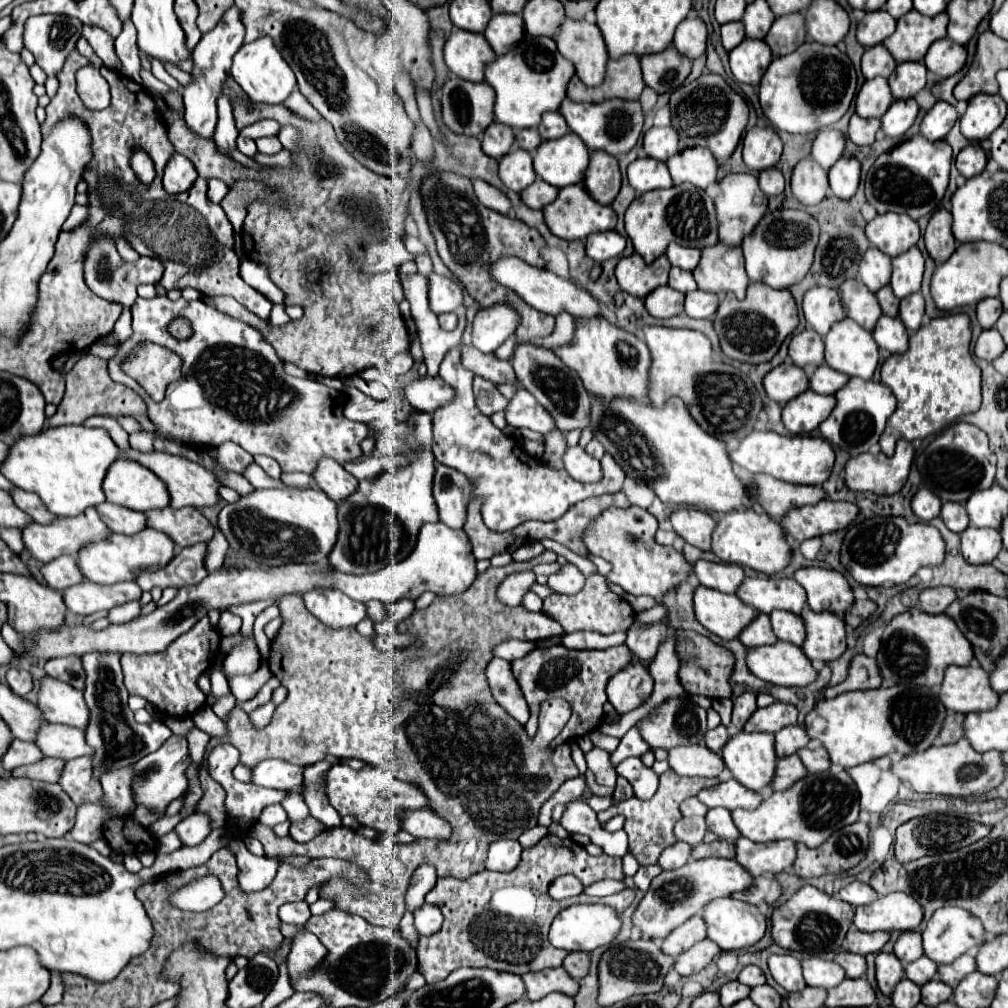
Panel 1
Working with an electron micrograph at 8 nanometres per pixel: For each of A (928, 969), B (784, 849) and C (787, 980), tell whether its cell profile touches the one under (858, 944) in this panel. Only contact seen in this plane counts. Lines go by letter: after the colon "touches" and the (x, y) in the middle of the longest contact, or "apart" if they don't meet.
A: apart
B: apart
C: apart

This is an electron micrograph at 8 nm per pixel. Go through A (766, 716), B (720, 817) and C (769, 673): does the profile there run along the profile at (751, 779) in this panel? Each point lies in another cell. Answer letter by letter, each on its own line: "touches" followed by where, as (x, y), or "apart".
A: touches (759, 731)
B: apart
C: apart

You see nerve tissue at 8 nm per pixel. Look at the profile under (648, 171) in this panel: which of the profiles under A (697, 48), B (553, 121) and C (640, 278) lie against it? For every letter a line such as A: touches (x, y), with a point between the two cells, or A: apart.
A: apart
B: apart
C: apart

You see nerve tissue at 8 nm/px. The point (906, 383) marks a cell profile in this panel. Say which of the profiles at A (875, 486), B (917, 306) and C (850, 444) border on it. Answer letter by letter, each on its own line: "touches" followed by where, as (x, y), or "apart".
A: touches (895, 446)
B: touches (918, 329)
C: touches (892, 413)

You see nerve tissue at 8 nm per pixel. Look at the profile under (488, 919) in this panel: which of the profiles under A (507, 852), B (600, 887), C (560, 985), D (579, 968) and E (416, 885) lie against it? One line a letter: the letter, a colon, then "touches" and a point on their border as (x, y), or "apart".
A: touches (509, 870)
B: touches (605, 878)
C: touches (542, 969)
D: touches (564, 958)
E: touches (427, 892)

